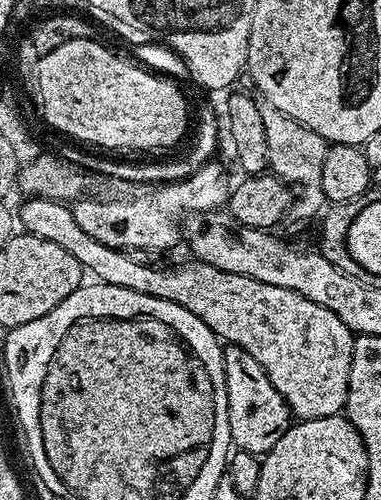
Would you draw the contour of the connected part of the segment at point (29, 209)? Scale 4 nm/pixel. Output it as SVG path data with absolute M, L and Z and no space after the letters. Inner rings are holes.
M30 197L22 206L17 206L16 217L25 232L33 237L48 239L48 243L56 243L56 247L64 247L64 251L74 256L89 276L90 273L94 276L91 278L95 282L112 287L124 287L128 291L152 295L165 301L175 301L180 307L192 311L192 315L200 318L223 342L238 345L244 351L248 351L248 355L252 355L256 363L266 361L264 366L266 373L274 373L274 369L278 369L278 377L282 377L282 381L290 377L290 381L294 381L290 397L306 397L306 393L322 393L322 401L294 401L292 413L295 418L311 421L343 412L350 378L350 364L354 354L355 334L351 333L348 327L344 327L344 323L340 323L340 319L336 319L336 315L332 315L328 307L320 307L320 303L312 303L312 299L304 299L304 295L296 291L284 291L284 287L272 287L251 277L225 273L211 265L193 263L194 265L178 265L175 269L157 269L157 264L154 263L141 265L130 257L129 252L104 247L104 243L96 243L92 235L87 235L76 224L73 208L60 201Z

